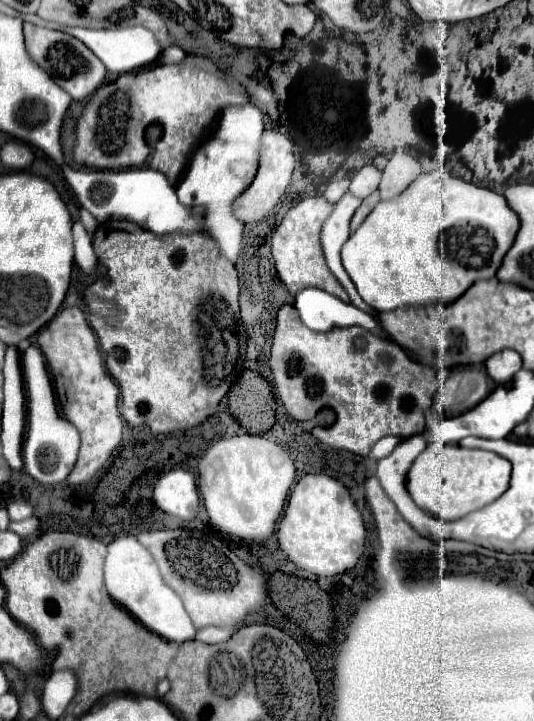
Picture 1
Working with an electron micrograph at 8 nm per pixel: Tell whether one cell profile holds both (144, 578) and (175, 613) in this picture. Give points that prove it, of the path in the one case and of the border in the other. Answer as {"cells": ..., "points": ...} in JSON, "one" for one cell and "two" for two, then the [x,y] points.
{"cells":"one","points":[[156,596]]}

